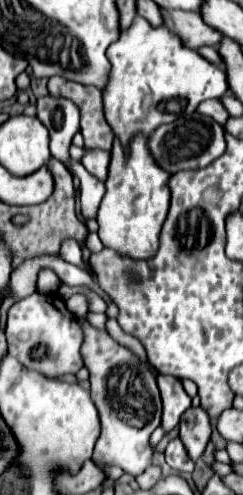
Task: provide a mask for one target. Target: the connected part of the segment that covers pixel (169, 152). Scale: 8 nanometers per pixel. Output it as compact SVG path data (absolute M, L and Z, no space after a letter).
M194 112L192 116L180 116L172 124L164 124L156 128L156 132L150 134L148 138L148 150L156 164L160 168L166 168L168 174L176 174L180 170L194 170L194 168L204 168L210 162L214 162L218 156L224 154L226 150L226 140L224 140L224 128L210 120L208 116L202 116Z

